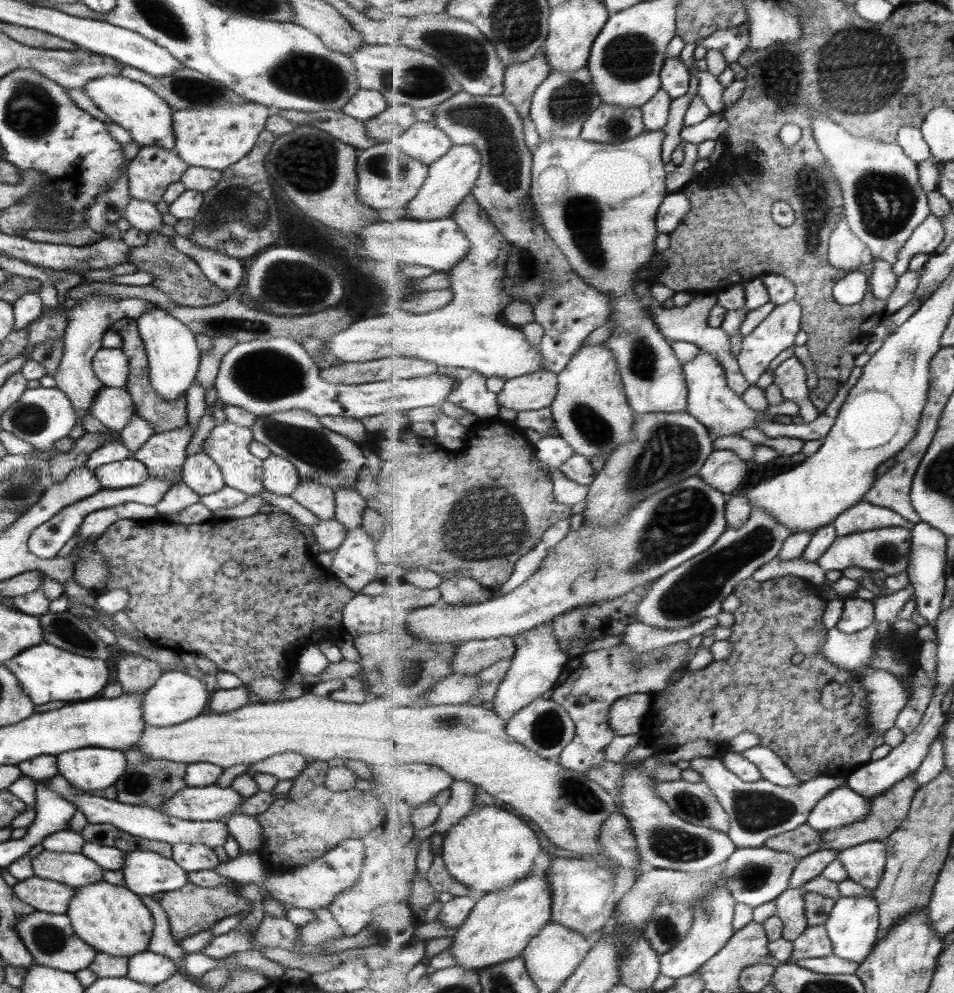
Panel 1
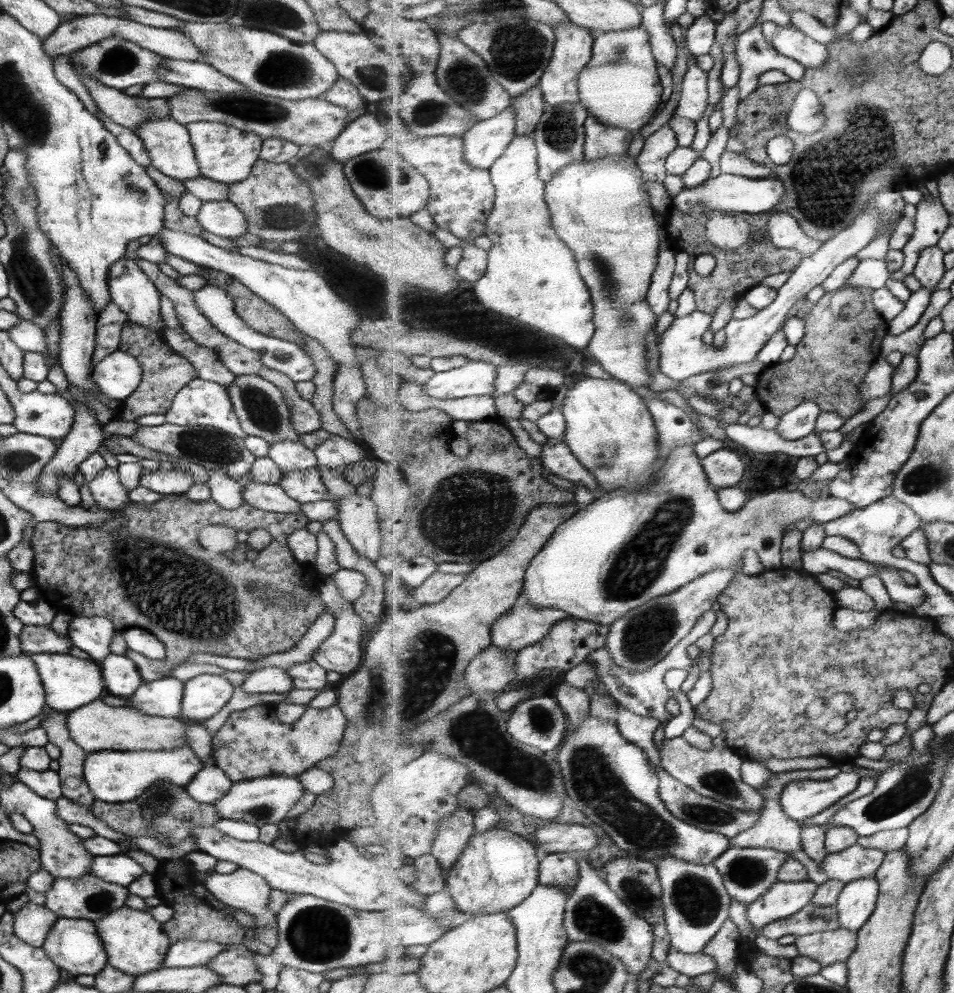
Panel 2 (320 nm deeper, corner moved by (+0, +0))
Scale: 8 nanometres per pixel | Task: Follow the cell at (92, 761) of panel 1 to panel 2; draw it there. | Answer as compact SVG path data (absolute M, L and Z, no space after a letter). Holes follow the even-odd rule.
M187 746L162 751L112 751L111 749L87 752L83 761L83 780L97 800L104 803L121 803L135 800L150 786L164 780L173 786L185 787L202 769L202 762Z

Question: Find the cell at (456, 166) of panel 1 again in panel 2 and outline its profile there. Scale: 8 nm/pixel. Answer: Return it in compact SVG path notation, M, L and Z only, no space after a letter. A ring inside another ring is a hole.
M513 105L494 118L475 124L462 138L466 159L475 167L489 170L515 139L516 110Z

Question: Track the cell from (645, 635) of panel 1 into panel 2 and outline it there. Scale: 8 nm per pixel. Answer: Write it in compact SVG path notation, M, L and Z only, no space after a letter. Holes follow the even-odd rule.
M709 610L709 612L694 624L693 630L691 630L685 639L675 646L675 648L672 648L671 652L661 662L654 664L653 667L647 669L647 671L627 671L627 669L623 669L623 667L619 667L613 660L610 649L606 647L598 648L591 652L588 660L595 663L597 674L599 674L601 682L607 687L608 694L615 700L618 700L618 704L620 704L621 707L625 707L635 714L648 716L649 718L658 718L661 722L667 723L672 719L672 716L667 712L665 704L673 698L673 691L667 687L667 684L664 682L665 676L669 670L674 670L675 668L690 671L695 669L693 657L689 654L689 648L691 645L694 645L699 638L710 633L715 622L717 622L717 614L713 610Z

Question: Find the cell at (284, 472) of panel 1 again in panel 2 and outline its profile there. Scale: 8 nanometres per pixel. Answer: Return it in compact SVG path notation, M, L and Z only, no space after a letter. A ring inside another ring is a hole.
M282 440L268 445L267 456L277 464L281 471L316 467L313 451L307 449L301 441Z

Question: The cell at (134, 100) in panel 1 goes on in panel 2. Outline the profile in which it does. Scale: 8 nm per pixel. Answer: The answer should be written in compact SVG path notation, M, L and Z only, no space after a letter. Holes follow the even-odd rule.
M159 116L159 119L153 121L145 121L143 125L137 125L133 132L145 150L148 152L148 157L151 159L150 165L165 176L173 180L185 181L197 178L200 175L200 170L194 155L193 147L189 142L189 136L185 126L171 120L165 119L165 116Z

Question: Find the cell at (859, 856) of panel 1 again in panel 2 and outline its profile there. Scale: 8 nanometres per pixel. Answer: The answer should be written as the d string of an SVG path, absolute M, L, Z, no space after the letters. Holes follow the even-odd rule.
M857 843L847 850L828 853L820 867L831 880L844 883L865 877L875 877L886 859L886 852L876 848L865 848Z

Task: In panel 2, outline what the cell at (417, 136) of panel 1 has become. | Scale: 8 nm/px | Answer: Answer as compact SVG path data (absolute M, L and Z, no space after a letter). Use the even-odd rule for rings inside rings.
M378 115L379 123L389 132L387 147L401 151L407 162L418 168L430 181L431 204L426 212L431 214L436 226L455 233L463 240L475 240L483 236L486 222L494 211L496 188L487 169L475 168L466 159L464 140L459 136L417 137L409 133L399 118Z

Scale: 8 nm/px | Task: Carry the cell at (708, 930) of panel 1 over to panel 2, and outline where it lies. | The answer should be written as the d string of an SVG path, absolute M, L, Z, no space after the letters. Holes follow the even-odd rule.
M666 856L656 864L662 884L662 904L672 947L685 954L701 952L729 919L732 896L720 870L711 864L692 863Z

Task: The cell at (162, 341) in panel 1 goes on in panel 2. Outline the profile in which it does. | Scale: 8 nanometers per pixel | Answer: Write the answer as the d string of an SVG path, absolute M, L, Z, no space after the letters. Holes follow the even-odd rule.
M127 257L118 258L113 264L110 264L107 275L107 290L110 300L113 301L128 316L128 320L151 332L162 336L163 320L159 312L160 292L155 285L145 276L145 273L136 265L135 260Z

